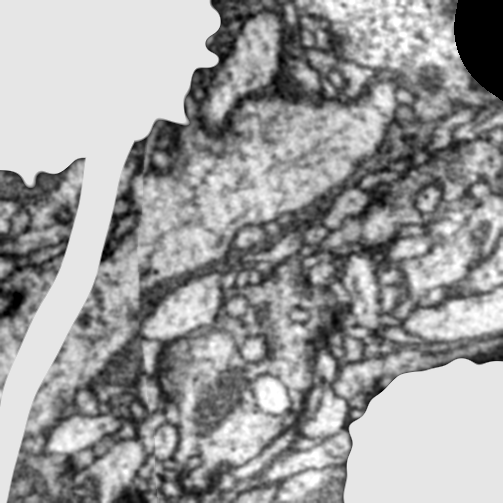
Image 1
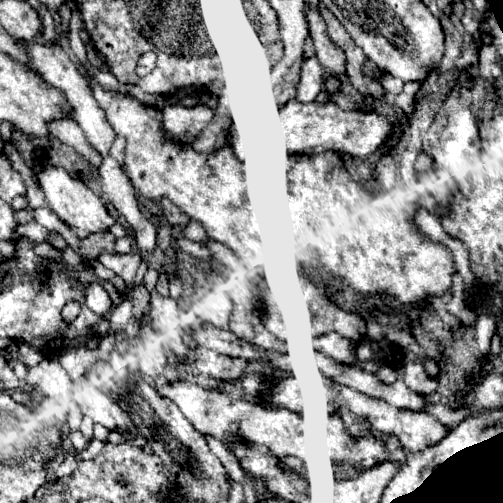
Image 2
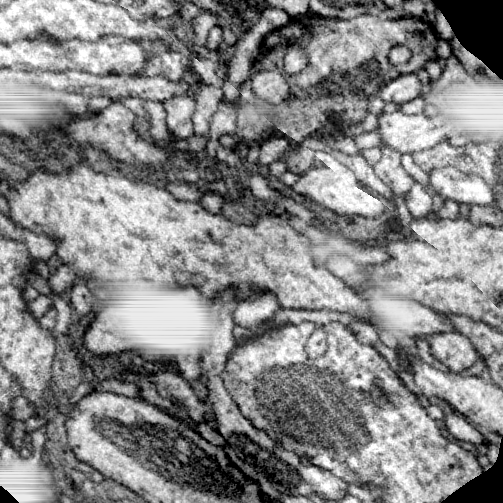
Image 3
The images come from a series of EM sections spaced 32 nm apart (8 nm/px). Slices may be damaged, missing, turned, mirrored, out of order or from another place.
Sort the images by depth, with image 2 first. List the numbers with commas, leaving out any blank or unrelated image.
2, 3, 1

